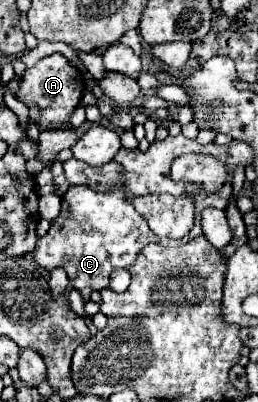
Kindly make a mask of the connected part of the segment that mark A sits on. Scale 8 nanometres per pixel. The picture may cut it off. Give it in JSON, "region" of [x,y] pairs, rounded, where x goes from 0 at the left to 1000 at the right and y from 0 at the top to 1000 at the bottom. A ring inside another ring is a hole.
{"region":[[[198,134],[159,144],[128,169],[97,174],[74,199],[74,229],[66,249],[81,249],[97,264],[136,259],[151,269],[151,299],[136,299],[136,313],[151,323],[260,323],[275,318],[275,284],[306,264],[329,229],[329,199],[322,184],[267,159],[267,149],[236,134]]]}

